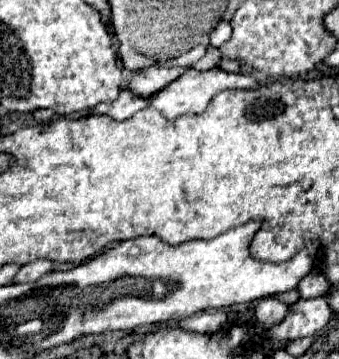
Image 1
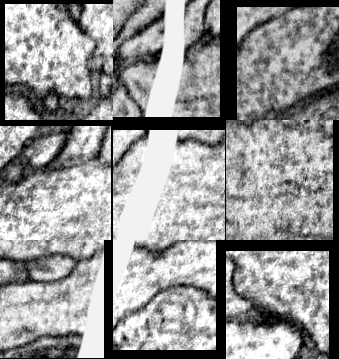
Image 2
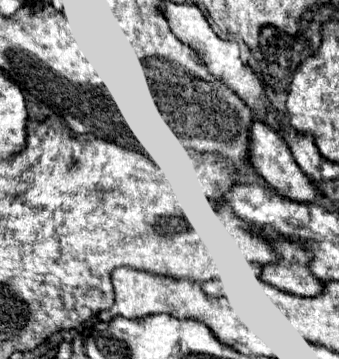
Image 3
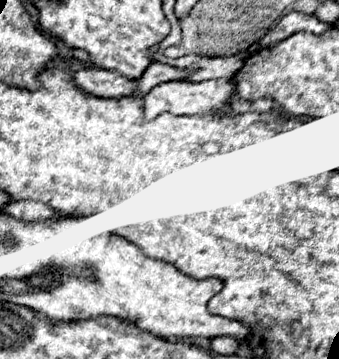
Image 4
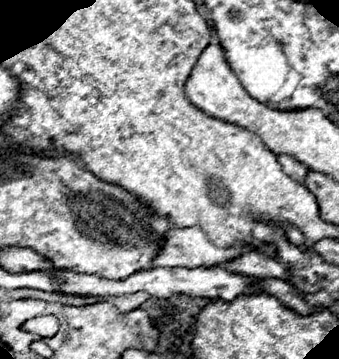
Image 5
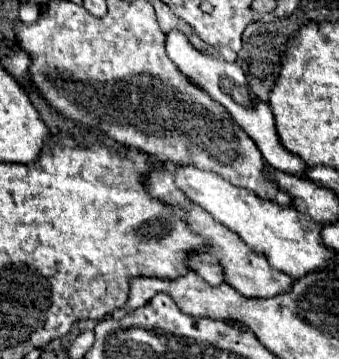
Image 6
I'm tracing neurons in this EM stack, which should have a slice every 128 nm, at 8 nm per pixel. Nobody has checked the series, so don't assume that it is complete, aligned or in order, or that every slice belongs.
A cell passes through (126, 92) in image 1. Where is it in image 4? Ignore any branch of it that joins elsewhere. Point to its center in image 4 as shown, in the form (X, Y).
(99, 82)

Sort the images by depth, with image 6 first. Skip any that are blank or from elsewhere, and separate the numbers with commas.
6, 3, 5, 2, 4, 1

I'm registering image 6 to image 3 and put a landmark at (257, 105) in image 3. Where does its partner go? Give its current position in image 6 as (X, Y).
(245, 114)

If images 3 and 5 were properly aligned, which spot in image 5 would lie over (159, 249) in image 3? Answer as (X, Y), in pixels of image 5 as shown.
(213, 135)

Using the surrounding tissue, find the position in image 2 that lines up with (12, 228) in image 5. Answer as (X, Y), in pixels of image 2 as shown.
(262, 42)

